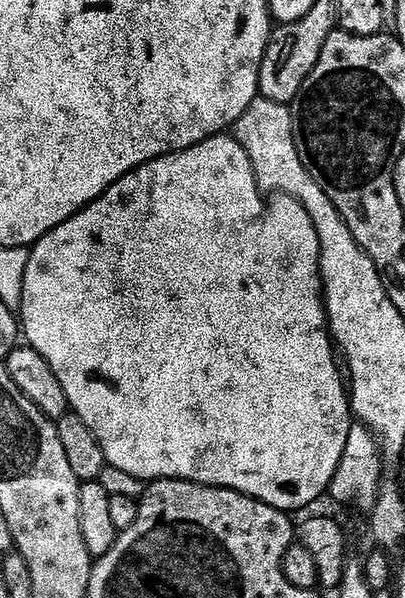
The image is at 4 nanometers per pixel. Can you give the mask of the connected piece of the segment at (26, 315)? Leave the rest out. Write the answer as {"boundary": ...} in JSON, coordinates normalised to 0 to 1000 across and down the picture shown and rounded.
{"boundary":[[[565,222],[526,226],[491,242],[472,242],[449,253],[425,253],[417,259],[395,259],[393,264],[356,273],[351,279],[338,279],[294,303],[277,306],[237,336],[220,339],[195,356],[185,356],[173,366],[156,370],[156,376],[126,383],[126,390],[116,390],[94,406],[81,408],[67,436],[67,457],[57,463],[57,497],[47,515],[47,538],[59,572],[114,600],[116,609],[126,610],[128,622],[146,634],[156,657],[170,672],[168,686],[178,692],[205,697],[215,717],[225,717],[225,724],[235,724],[244,744],[254,744],[259,773],[267,779],[304,784],[304,791],[323,791],[323,798],[343,798],[360,804],[459,801],[474,808],[499,808],[514,814],[558,814],[649,838],[691,855],[726,858],[723,855],[743,855],[751,848],[768,846],[790,828],[800,829],[810,823],[817,804],[827,798],[827,784],[837,784],[837,764],[847,764],[847,749],[857,744],[857,724],[872,716],[877,702],[867,692],[867,661],[857,652],[857,640],[847,632],[835,595],[827,592],[827,575],[817,565],[802,525],[802,502],[793,477],[788,390],[778,390],[778,376],[768,370],[758,349],[748,349],[748,343],[721,333],[716,326],[677,324],[667,331],[674,334],[657,346],[644,331],[649,326],[637,314],[620,269],[610,263],[600,242],[590,242],[590,236]]]}

